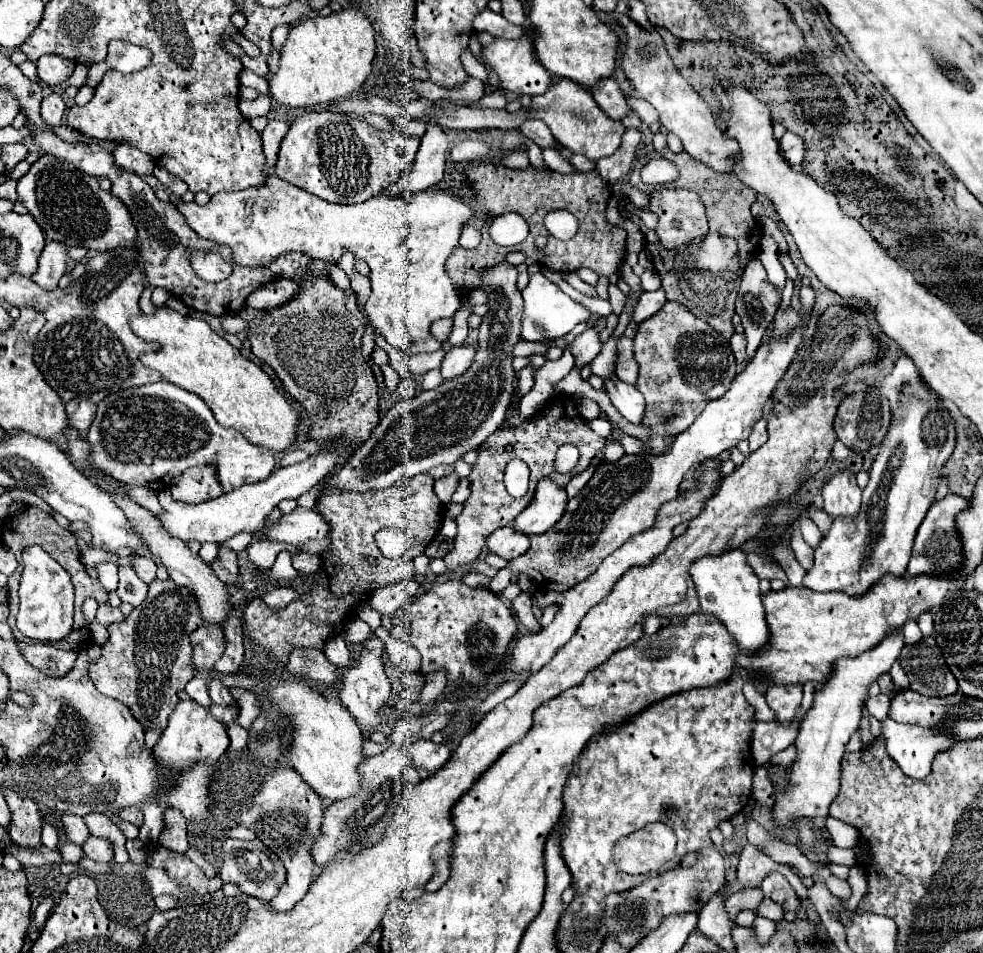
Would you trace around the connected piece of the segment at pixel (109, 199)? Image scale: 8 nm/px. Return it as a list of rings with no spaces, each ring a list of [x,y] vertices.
[[[42,155],[18,181],[16,193],[18,203],[32,213],[50,241],[66,247],[80,245],[94,251],[112,251],[118,247],[136,245],[136,229],[130,213],[122,207],[122,201],[112,197],[110,191],[102,191],[98,179],[82,173],[66,161],[54,161],[54,157]]]

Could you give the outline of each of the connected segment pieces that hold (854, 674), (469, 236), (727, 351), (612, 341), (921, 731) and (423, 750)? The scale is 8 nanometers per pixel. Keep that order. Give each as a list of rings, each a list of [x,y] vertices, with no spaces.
[[[892,631],[868,653],[836,659],[830,677],[814,693],[812,707],[804,713],[800,721],[800,731],[794,741],[796,761],[788,771],[788,785],[778,795],[774,795],[772,819],[778,827],[790,829],[792,821],[802,817],[806,819],[812,819],[816,815],[828,817],[830,801],[836,799],[840,789],[840,761],[846,753],[844,747],[848,739],[858,731],[862,711],[866,705],[868,687],[874,681],[878,681],[880,675],[890,671],[902,647],[904,647],[902,631]]]
[[[472,225],[464,226],[460,236],[460,244],[467,244],[467,242],[480,242],[482,239],[480,231],[475,229]]]
[[[668,301],[656,315],[638,323],[634,357],[640,365],[636,389],[646,399],[642,423],[652,431],[648,441],[644,441],[644,449],[650,455],[662,455],[666,451],[664,437],[672,439],[686,431],[702,413],[702,407],[722,397],[736,377],[736,359],[730,343],[710,329],[706,321],[696,319],[686,307],[674,301]]]
[[[610,337],[608,343],[602,347],[600,355],[590,363],[590,371],[598,377],[606,377],[606,373],[612,373],[616,369],[616,337]]]
[[[882,725],[882,735],[886,737],[886,749],[896,761],[902,773],[910,779],[924,779],[930,773],[930,765],[938,753],[954,747],[952,727],[920,727],[920,725]]]
[[[416,741],[410,747],[410,753],[414,765],[430,773],[438,771],[450,759],[450,747],[446,743],[434,743],[434,741]]]

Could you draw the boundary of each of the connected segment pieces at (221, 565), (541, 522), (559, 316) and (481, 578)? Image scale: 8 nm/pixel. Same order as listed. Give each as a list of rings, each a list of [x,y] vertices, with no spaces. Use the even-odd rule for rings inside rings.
[[[220,545],[220,553],[218,553],[218,559],[212,563],[212,569],[218,575],[218,579],[224,581],[226,585],[236,587],[240,583],[238,565],[236,565],[236,553],[232,549]]]
[[[550,477],[540,479],[536,485],[534,499],[530,501],[528,509],[524,509],[514,519],[514,529],[526,535],[538,535],[550,531],[564,515],[568,503],[568,495],[562,487],[558,487]]]
[[[542,273],[530,275],[528,287],[522,291],[524,297],[524,319],[522,319],[522,339],[524,341],[550,341],[550,339],[560,339],[568,335],[578,323],[588,323],[590,321],[590,311],[570,299],[556,283],[546,279]]]
[[[472,571],[468,573],[462,583],[466,583],[468,587],[488,587],[490,585],[490,577],[486,577],[484,573],[478,573],[478,571]]]

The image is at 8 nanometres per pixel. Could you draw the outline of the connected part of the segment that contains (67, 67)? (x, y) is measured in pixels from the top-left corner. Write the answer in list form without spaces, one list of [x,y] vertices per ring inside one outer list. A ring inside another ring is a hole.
[[[42,55],[36,63],[38,69],[38,79],[50,87],[62,83],[68,79],[70,71],[72,71],[72,61],[68,61],[62,55]]]

